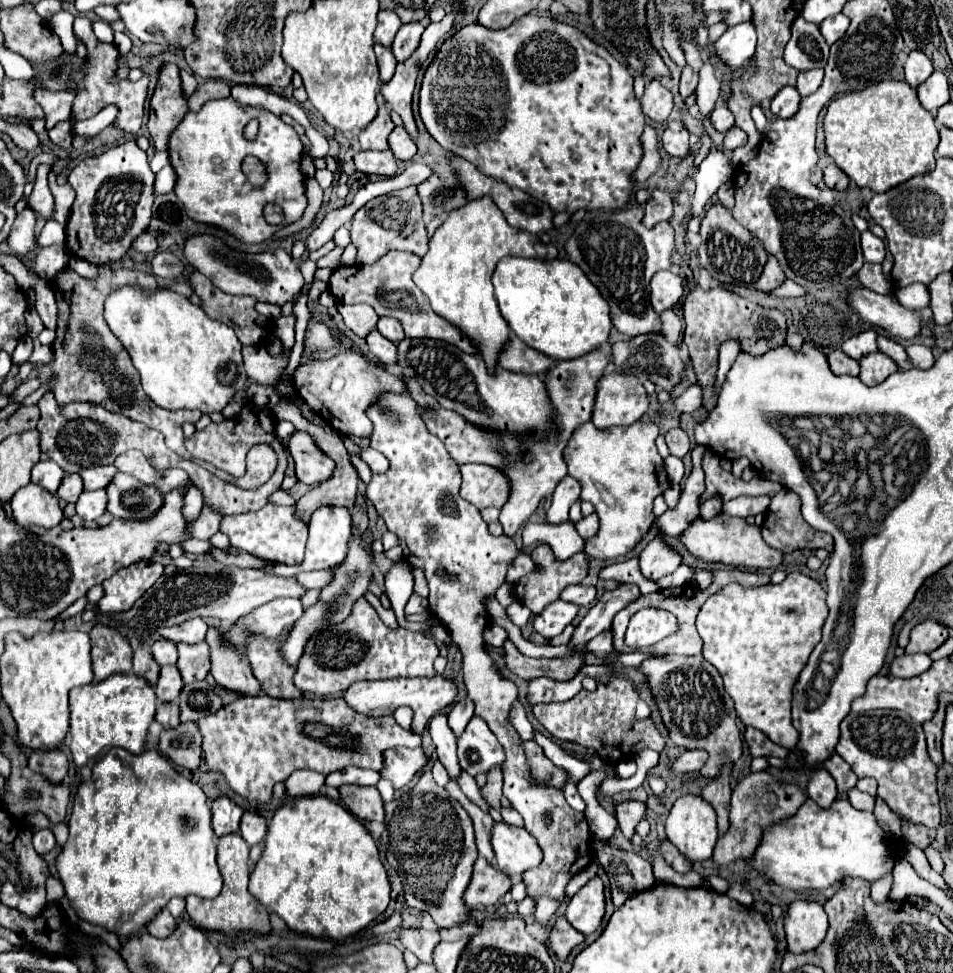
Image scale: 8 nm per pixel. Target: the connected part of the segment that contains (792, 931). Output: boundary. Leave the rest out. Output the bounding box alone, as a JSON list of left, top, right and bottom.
[784,900,828,954]

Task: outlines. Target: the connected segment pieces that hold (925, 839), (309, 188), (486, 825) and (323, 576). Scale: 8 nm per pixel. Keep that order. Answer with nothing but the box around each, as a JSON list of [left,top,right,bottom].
[[900,820,936,850],[274,178,322,238],[446,782,494,864],[296,570,330,588]]

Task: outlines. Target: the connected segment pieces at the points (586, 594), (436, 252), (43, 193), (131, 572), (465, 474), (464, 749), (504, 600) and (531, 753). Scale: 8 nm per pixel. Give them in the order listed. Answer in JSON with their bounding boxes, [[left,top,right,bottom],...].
[[560,584,596,606],[414,198,538,374],[28,164,54,220],[98,560,162,612],[460,464,510,510],[458,716,504,776],[496,582,515,607],[522,740,568,790]]

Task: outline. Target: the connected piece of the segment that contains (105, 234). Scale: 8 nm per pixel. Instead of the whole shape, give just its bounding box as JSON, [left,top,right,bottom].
[66,140,156,264]

